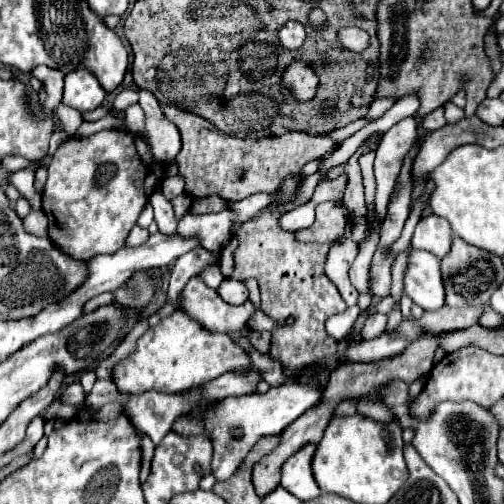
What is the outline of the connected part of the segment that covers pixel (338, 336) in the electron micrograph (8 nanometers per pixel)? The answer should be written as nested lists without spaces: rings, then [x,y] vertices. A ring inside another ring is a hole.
[[[355,305],[355,307],[347,309],[347,311],[341,313],[341,315],[329,317],[329,319],[327,319],[327,333],[329,333],[335,341],[343,341],[343,339],[347,337],[349,329],[353,327],[355,319],[359,317],[359,313],[361,313],[361,309]]]

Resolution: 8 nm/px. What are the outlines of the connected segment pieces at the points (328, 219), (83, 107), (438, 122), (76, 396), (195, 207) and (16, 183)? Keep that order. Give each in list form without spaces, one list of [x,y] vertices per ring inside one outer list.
[[[341,201],[319,203],[315,223],[307,229],[295,231],[295,239],[303,243],[333,243],[343,239],[347,217],[347,207]]]
[[[81,69],[65,75],[63,103],[77,109],[79,113],[87,113],[97,109],[105,99],[105,91],[91,71]]]
[[[443,107],[435,109],[433,113],[425,115],[425,123],[421,125],[421,129],[425,131],[435,131],[435,129],[441,129],[445,125],[445,117],[443,117]]]
[[[71,383],[61,395],[59,395],[61,403],[63,405],[79,405],[85,401],[85,393],[83,393],[83,387],[81,383]]]
[[[203,197],[203,199],[195,199],[191,205],[191,213],[219,213],[227,209],[227,201],[223,201],[221,197]]]
[[[31,161],[29,167],[25,169],[19,169],[19,171],[13,171],[7,179],[7,185],[13,185],[15,189],[19,189],[19,193],[27,199],[31,209],[41,209],[41,195],[35,191],[33,187],[33,181],[35,181],[35,171],[39,169],[39,161]]]

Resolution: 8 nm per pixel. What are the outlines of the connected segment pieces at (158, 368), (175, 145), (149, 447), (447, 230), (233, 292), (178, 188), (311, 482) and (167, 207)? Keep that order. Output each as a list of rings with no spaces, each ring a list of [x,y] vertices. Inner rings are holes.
[[[177,309],[137,341],[137,351],[133,351],[129,359],[123,359],[115,365],[113,381],[123,393],[141,393],[147,389],[183,393],[227,371],[239,371],[247,367],[251,367],[247,355],[239,345],[231,341],[229,335],[209,331],[187,313]]]
[[[139,91],[139,105],[145,111],[145,139],[149,143],[153,159],[159,163],[173,161],[181,149],[177,127],[163,117],[159,101],[153,93]]]
[[[141,433],[141,449],[142,449],[142,459],[141,459],[141,469],[140,469],[140,482],[144,483],[149,476],[151,468],[151,460],[155,451],[155,444],[151,439]]]
[[[425,215],[421,217],[421,221],[415,227],[411,245],[415,249],[425,249],[431,251],[437,257],[445,257],[449,253],[451,247],[451,227],[443,217],[437,215]]]
[[[223,279],[223,283],[219,285],[217,293],[223,297],[223,301],[227,301],[229,305],[241,305],[247,301],[249,291],[245,287],[243,281],[233,281],[233,279]]]
[[[169,177],[163,181],[163,195],[171,201],[177,195],[183,195],[183,177]]]
[[[303,445],[299,453],[293,453],[281,469],[281,487],[287,489],[291,495],[299,497],[301,501],[309,501],[321,495],[321,489],[317,487],[313,473],[311,473],[311,457],[313,457],[315,445]]]
[[[153,193],[149,203],[153,205],[155,223],[159,225],[159,231],[165,235],[173,235],[177,231],[177,219],[173,213],[173,205],[161,193]]]

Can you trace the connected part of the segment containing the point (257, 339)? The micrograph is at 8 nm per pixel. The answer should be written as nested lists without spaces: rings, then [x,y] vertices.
[[[251,333],[251,345],[253,347],[257,347],[261,353],[267,353],[267,349],[269,349],[269,343],[271,343],[271,333]]]

